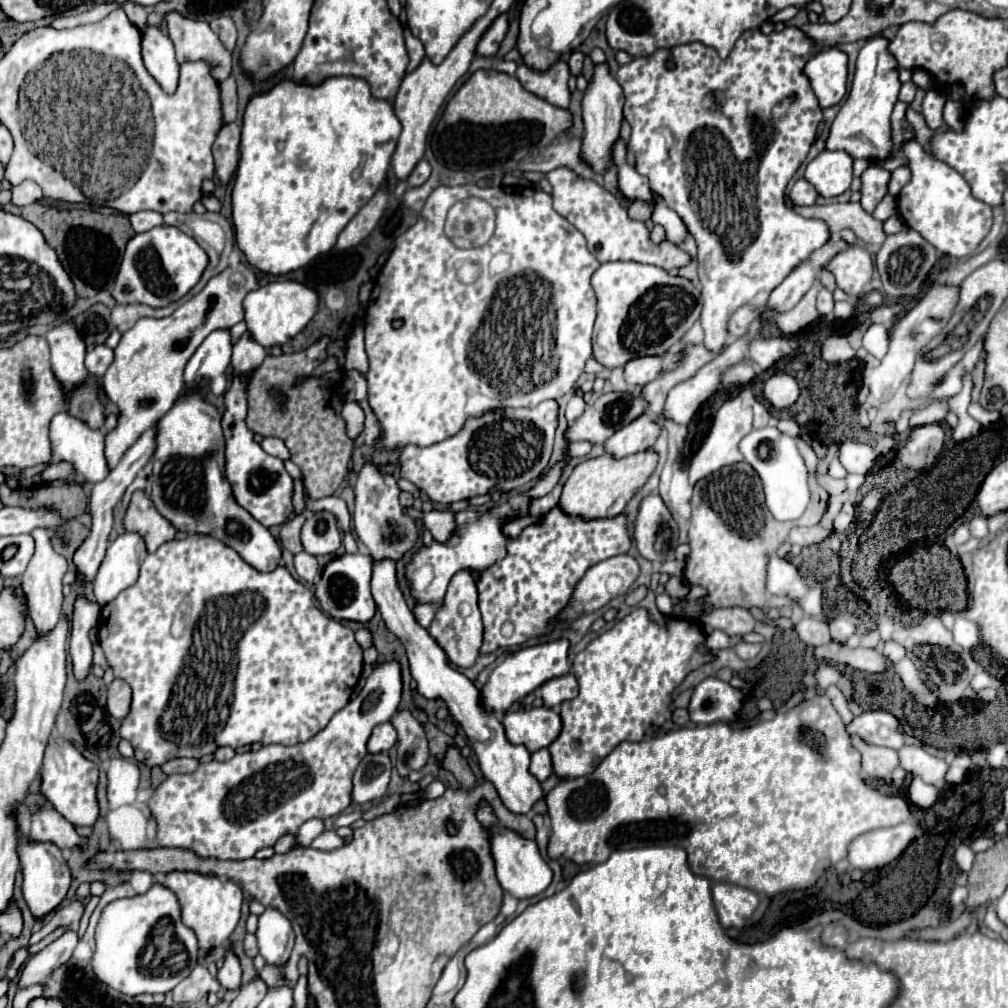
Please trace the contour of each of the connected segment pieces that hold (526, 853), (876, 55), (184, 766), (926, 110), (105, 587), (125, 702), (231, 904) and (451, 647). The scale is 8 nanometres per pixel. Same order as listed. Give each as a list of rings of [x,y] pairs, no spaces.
[[[486,802],[480,804],[476,816],[490,830],[490,846],[492,846],[492,856],[494,856],[494,862],[496,862],[496,874],[498,874],[498,882],[504,888],[504,892],[508,892],[516,900],[534,898],[534,896],[542,894],[552,882],[552,870],[544,862],[544,858],[540,856],[540,850],[538,850],[536,842],[534,840],[526,840],[526,838],[518,836],[512,830],[500,828],[492,808]]]
[[[874,34],[862,46],[858,60],[856,60],[856,74],[852,80],[852,90],[848,100],[840,108],[826,142],[830,150],[844,150],[852,158],[888,158],[892,152],[890,140],[890,114],[894,104],[898,102],[900,92],[900,66],[896,58],[888,50],[888,38],[882,34]]]
[[[174,758],[174,760],[164,762],[160,768],[164,774],[188,774],[198,768],[198,760],[196,758]]]
[[[936,90],[926,92],[924,102],[922,102],[922,114],[932,130],[938,130],[944,124],[944,120],[942,120],[944,104],[946,104],[946,96],[942,92],[936,92]]]
[[[126,532],[118,536],[106,552],[100,570],[94,578],[94,596],[100,606],[114,600],[122,590],[130,588],[140,572],[140,564],[146,558],[146,546],[140,534]]]
[[[114,680],[108,686],[108,710],[114,718],[124,720],[130,712],[130,698],[132,698],[132,690],[124,680]]]
[[[170,872],[164,878],[164,886],[176,894],[182,908],[182,922],[196,932],[200,950],[210,950],[224,944],[226,938],[234,932],[240,920],[244,894],[242,888],[232,880],[218,876],[202,876],[196,872]]]
[[[462,570],[452,578],[444,604],[436,612],[428,632],[440,644],[440,648],[446,652],[448,660],[454,666],[458,666],[458,668],[474,666],[476,658],[480,656],[480,646],[482,646],[482,618],[480,618],[480,610],[478,610],[476,582],[470,572]]]

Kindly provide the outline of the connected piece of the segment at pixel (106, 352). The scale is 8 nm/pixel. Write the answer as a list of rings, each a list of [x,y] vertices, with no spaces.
[[[100,344],[86,354],[86,368],[94,378],[102,378],[108,366],[112,364],[112,360],[114,360],[114,352],[108,346]]]

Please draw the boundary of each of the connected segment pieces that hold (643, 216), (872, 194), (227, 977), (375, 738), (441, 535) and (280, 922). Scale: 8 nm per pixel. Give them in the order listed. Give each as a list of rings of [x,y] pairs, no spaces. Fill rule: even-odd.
[[[634,200],[630,202],[628,206],[628,216],[634,218],[634,220],[640,220],[640,222],[646,222],[650,216],[652,216],[652,206],[656,204],[656,200],[652,202],[640,202],[640,200]]]
[[[870,164],[864,172],[862,172],[862,208],[866,212],[874,212],[876,204],[886,196],[888,192],[888,182],[890,182],[890,170],[884,170],[880,164]]]
[[[226,952],[226,962],[224,966],[218,970],[218,982],[222,984],[224,990],[238,990],[240,984],[242,984],[242,968],[240,968],[240,962],[236,958],[236,954],[232,952]]]
[[[384,722],[372,730],[372,736],[368,740],[368,752],[378,754],[378,752],[388,752],[396,744],[396,730],[390,722]]]
[[[430,510],[428,514],[424,514],[422,520],[424,520],[424,526],[432,532],[432,536],[438,542],[446,542],[456,528],[454,516],[448,510]]]
[[[266,908],[266,912],[260,916],[256,938],[266,964],[284,966],[288,962],[294,946],[294,930],[286,916],[274,908]]]

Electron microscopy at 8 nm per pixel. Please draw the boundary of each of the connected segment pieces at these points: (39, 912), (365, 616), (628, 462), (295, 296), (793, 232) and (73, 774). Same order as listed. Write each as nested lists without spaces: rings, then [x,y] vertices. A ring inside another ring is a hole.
[[[18,828],[18,858],[20,858],[20,868],[24,874],[24,882],[22,882],[22,894],[24,900],[28,904],[28,908],[32,910],[32,914],[36,918],[46,916],[48,912],[52,912],[66,896],[68,886],[70,886],[70,870],[66,860],[62,858],[62,852],[56,844],[52,842],[32,842],[30,838],[24,836],[24,832]]]
[[[342,554],[334,558],[322,572],[316,584],[316,598],[324,612],[328,612],[336,620],[354,620],[368,622],[376,614],[376,604],[370,594],[370,578],[372,578],[372,558],[368,554]]]
[[[644,450],[620,460],[608,454],[586,460],[580,466],[576,466],[572,476],[566,480],[558,506],[560,510],[564,510],[564,514],[584,518],[584,522],[590,522],[592,518],[614,518],[624,512],[626,502],[634,496],[634,492],[640,486],[644,486],[644,482],[656,468],[656,462],[658,456],[652,450]]]
[[[294,280],[270,282],[244,298],[244,322],[248,334],[254,342],[264,346],[266,350],[272,346],[282,346],[290,338],[294,338],[312,320],[316,310],[318,310],[318,294]]]
[[[784,28],[782,32],[772,32],[768,36],[762,34],[760,30],[746,30],[738,38],[736,46],[730,50],[730,54],[728,54],[726,60],[722,60],[716,54],[716,50],[712,50],[710,46],[704,46],[702,42],[692,42],[692,44],[676,46],[672,50],[656,50],[652,56],[646,56],[646,58],[634,58],[630,64],[620,66],[620,70],[616,72],[616,80],[622,86],[624,96],[626,96],[624,118],[632,126],[632,136],[630,136],[630,142],[628,142],[628,152],[636,160],[636,170],[650,180],[652,192],[658,194],[666,202],[668,208],[672,208],[672,210],[676,210],[676,214],[680,214],[684,226],[688,226],[690,236],[696,240],[696,246],[698,246],[698,274],[700,274],[702,300],[704,300],[704,310],[702,310],[702,316],[700,316],[700,324],[704,328],[704,346],[708,350],[712,350],[712,352],[718,352],[730,340],[728,318],[732,316],[732,312],[736,308],[752,302],[756,298],[756,294],[760,294],[760,292],[772,292],[776,286],[780,286],[780,282],[800,262],[808,260],[812,252],[816,252],[818,248],[822,248],[830,240],[830,228],[828,228],[826,222],[802,218],[802,216],[794,214],[794,210],[786,208],[786,204],[784,204],[786,184],[794,176],[794,172],[798,170],[798,166],[804,162],[804,158],[808,156],[808,150],[810,150],[810,146],[812,146],[812,142],[816,138],[816,132],[818,132],[818,124],[822,122],[822,108],[816,102],[816,96],[814,96],[814,90],[810,88],[808,78],[802,74],[804,64],[814,54],[816,54],[816,48],[812,46],[812,42],[798,28]],[[670,56],[676,62],[674,70],[666,68],[666,62],[668,62]],[[784,98],[792,98],[790,108],[780,118],[772,118],[772,108],[778,106]]]
[[[62,742],[58,744],[58,748],[54,746],[46,748],[42,764],[42,794],[74,826],[92,826],[96,822],[98,818],[96,784],[98,784],[98,766],[86,760],[70,742]]]

